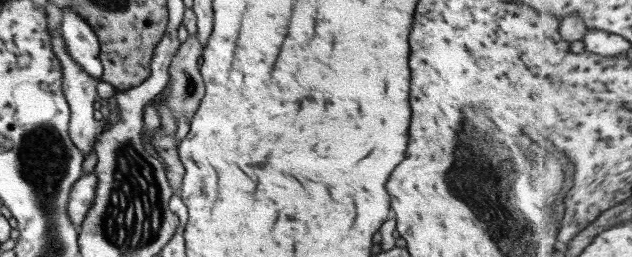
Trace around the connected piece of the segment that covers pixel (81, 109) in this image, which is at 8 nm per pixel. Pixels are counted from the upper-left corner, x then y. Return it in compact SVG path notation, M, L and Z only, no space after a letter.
M49 30L49 36L51 36L52 53L55 58L58 58L61 67L61 88L70 114L68 124L70 141L78 148L78 151L82 152L85 158L92 150L93 144L105 124L105 121L98 117L97 112L93 109L96 95L95 85L98 80L83 72L83 69L68 55L65 47L63 47L59 30Z

